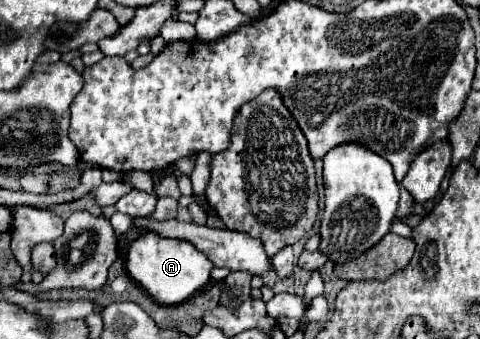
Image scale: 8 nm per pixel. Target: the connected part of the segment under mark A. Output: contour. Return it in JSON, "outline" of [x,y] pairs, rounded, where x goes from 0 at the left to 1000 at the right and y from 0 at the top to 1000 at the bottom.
{"outline":[[[325,687],[292,693],[267,735],[263,794],[279,829],[288,829],[333,900],[371,900],[396,882],[413,853],[438,829],[438,764],[392,711],[342,705]]]}

